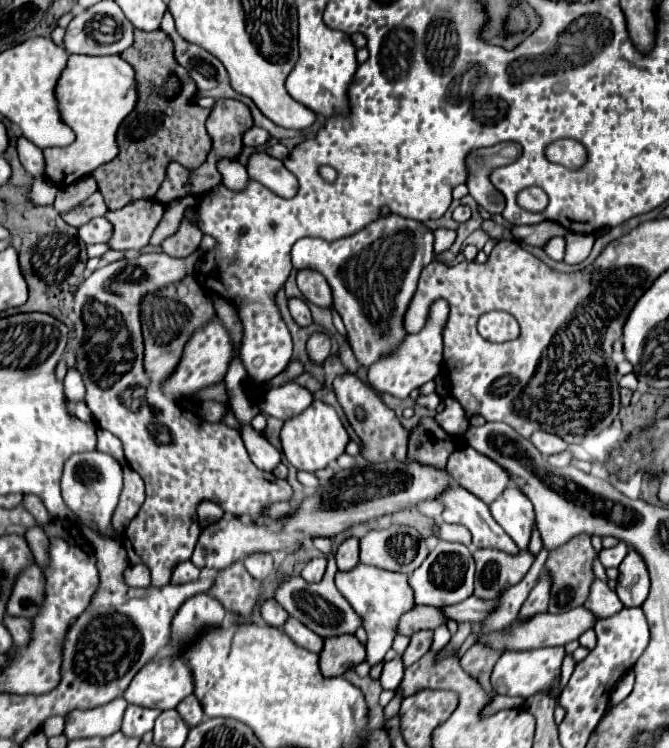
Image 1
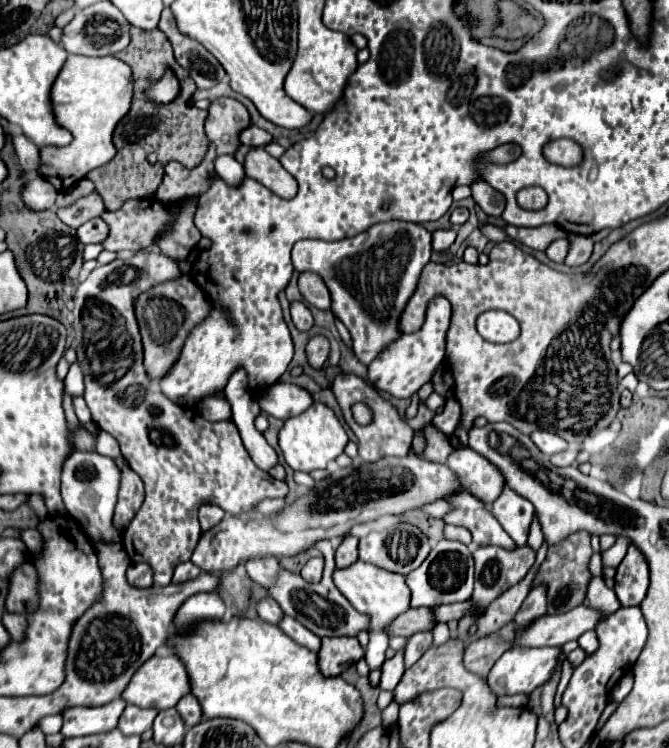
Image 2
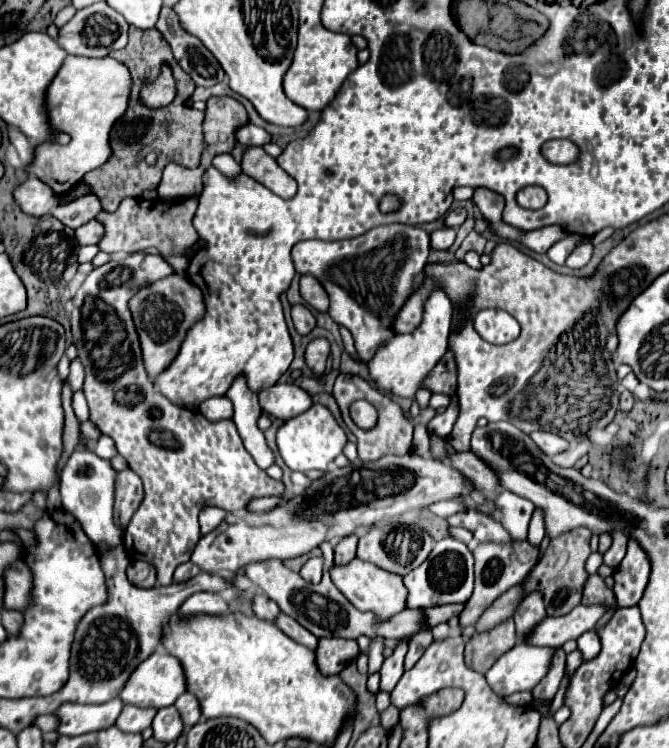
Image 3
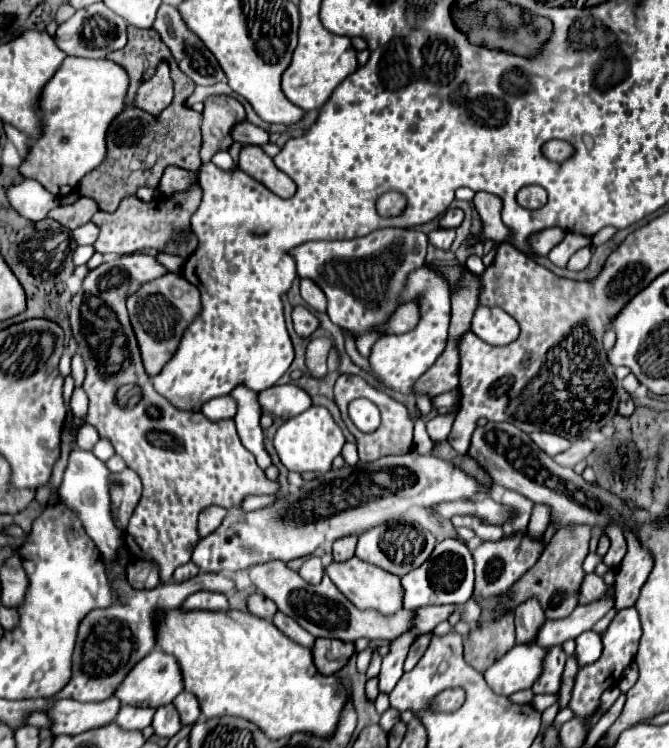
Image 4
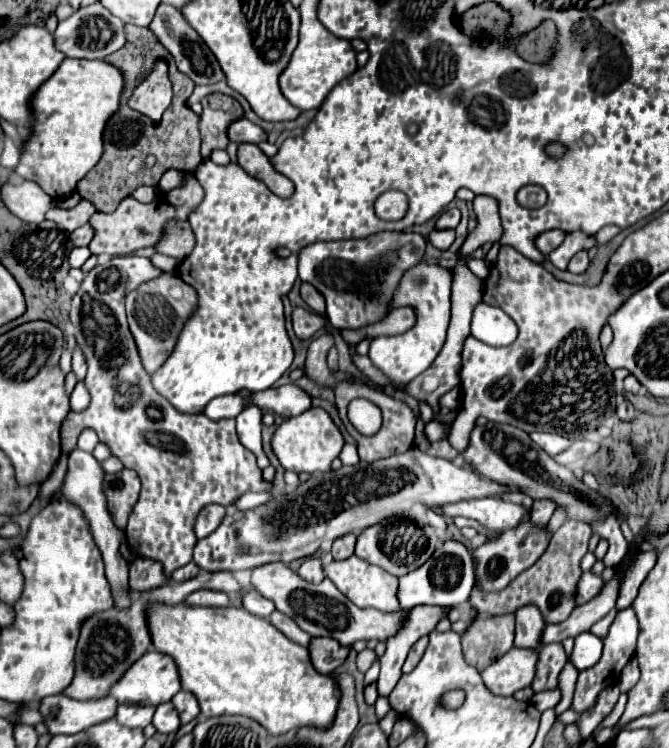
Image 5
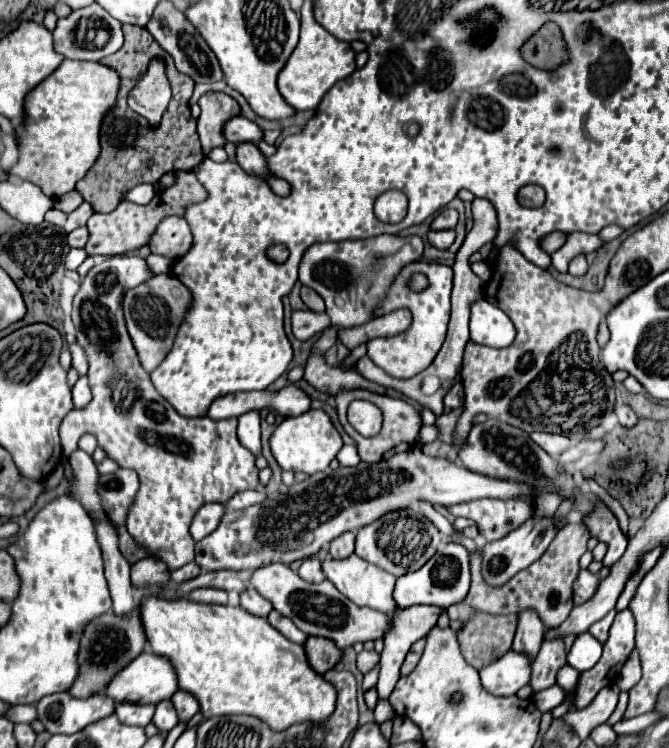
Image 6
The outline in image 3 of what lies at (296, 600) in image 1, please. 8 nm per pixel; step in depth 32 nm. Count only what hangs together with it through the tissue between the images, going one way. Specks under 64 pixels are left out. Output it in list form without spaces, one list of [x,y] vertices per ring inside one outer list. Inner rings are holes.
[[[324,546],[324,578],[320,584],[310,584],[306,582],[300,574],[292,572],[282,564],[282,560],[266,560],[266,562],[256,562],[250,564],[246,574],[250,580],[264,590],[268,598],[272,598],[278,608],[292,616],[296,622],[300,622],[308,632],[312,632],[316,638],[328,636],[328,638],[346,638],[346,640],[356,640],[358,636],[368,636],[368,638],[404,638],[412,636],[422,630],[422,610],[402,610],[400,614],[392,616],[390,620],[380,620],[372,612],[360,612],[356,610],[344,594],[334,586],[330,580],[328,568],[334,564],[332,560],[332,548]]]

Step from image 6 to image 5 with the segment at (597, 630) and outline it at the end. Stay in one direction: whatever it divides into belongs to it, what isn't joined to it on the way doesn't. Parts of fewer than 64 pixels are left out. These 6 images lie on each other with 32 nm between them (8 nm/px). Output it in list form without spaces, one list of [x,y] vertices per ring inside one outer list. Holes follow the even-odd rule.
[[[616,610],[608,612],[608,616],[604,616],[602,620],[598,620],[598,622],[590,628],[590,632],[592,632],[594,636],[598,636],[598,638],[602,638],[602,640],[604,640],[604,636],[608,634],[608,628],[610,628],[610,624],[612,624],[614,616],[616,616]]]

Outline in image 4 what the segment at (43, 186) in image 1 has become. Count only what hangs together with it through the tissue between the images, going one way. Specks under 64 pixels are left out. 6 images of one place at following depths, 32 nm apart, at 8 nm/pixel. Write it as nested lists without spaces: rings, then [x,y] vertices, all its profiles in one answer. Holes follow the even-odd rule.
[[[22,180],[20,184],[12,184],[6,188],[6,196],[12,210],[30,222],[44,220],[46,214],[58,206],[58,200],[40,184],[36,184],[36,180]]]

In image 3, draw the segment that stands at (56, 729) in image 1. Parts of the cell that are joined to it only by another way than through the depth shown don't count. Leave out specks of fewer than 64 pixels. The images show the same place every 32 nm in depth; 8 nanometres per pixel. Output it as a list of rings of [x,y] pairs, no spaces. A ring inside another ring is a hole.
[[[48,714],[48,716],[36,716],[34,720],[32,720],[32,724],[34,726],[38,726],[42,732],[54,732],[56,730],[56,726],[58,726],[58,720],[52,716],[52,714]]]

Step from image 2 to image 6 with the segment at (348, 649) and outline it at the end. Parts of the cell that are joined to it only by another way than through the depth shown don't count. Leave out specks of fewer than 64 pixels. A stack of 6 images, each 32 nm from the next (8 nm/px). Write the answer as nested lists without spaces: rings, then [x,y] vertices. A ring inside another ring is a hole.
[[[308,636],[304,642],[304,652],[310,668],[318,674],[324,674],[326,670],[334,668],[342,656],[342,650],[338,650],[330,640]]]

